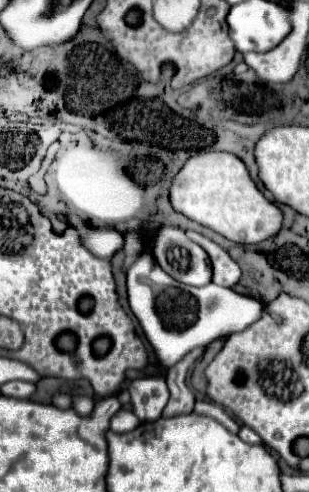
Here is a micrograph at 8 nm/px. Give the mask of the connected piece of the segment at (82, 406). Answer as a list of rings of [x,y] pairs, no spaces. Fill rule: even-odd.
[[[72,396],[72,408],[74,408],[78,414],[86,416],[86,414],[90,414],[90,410],[94,408],[94,400],[92,400],[90,396]]]

